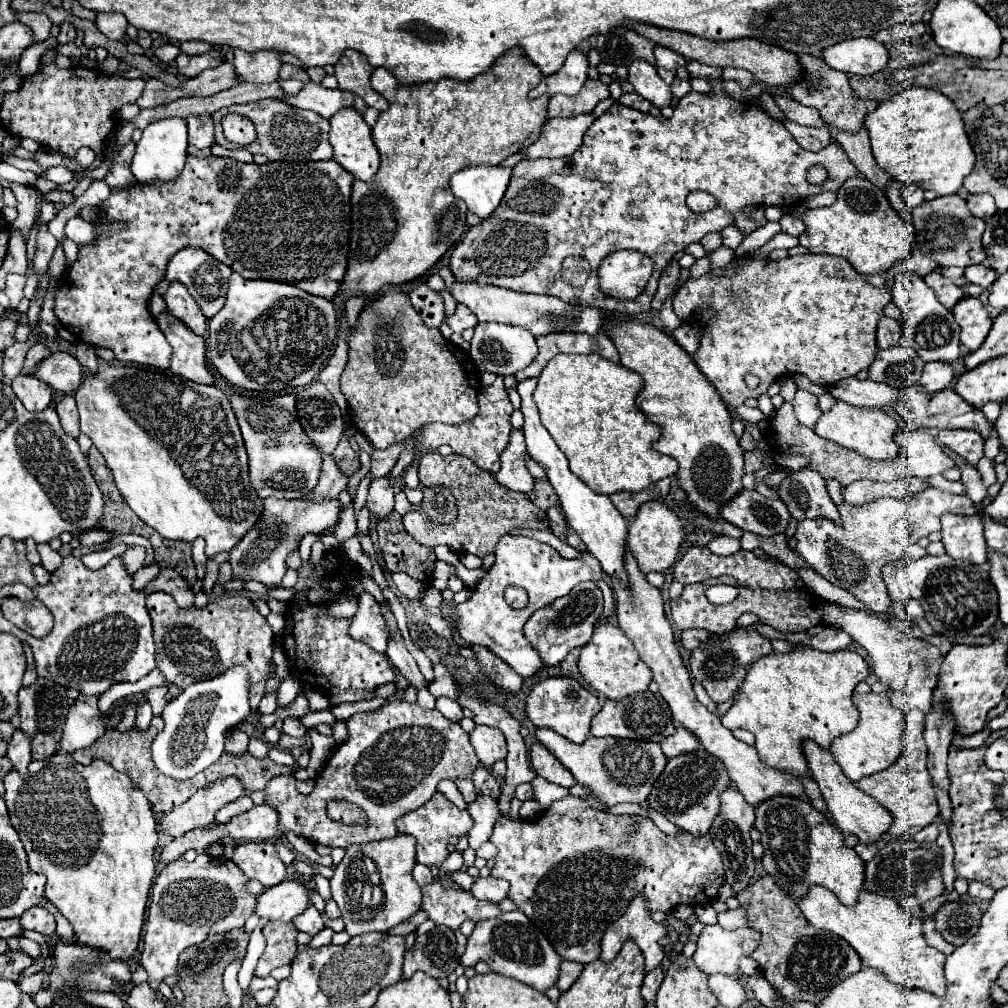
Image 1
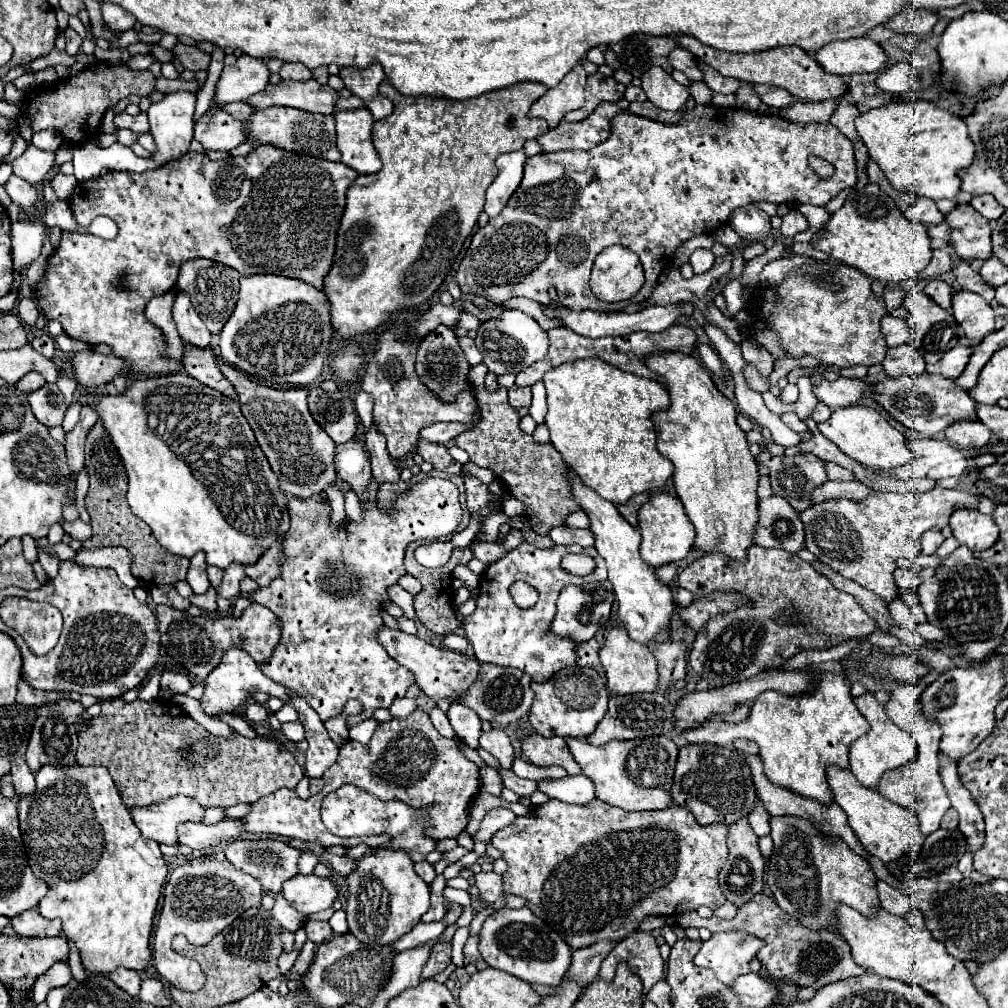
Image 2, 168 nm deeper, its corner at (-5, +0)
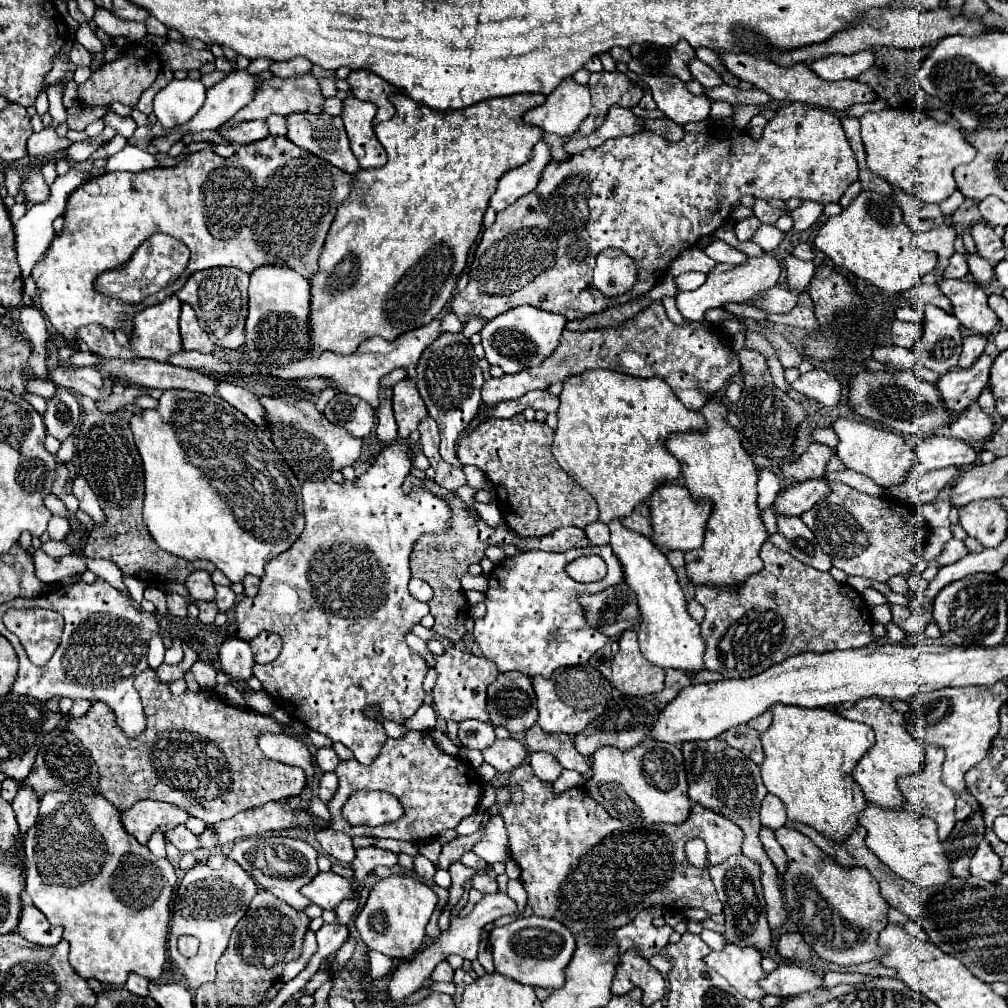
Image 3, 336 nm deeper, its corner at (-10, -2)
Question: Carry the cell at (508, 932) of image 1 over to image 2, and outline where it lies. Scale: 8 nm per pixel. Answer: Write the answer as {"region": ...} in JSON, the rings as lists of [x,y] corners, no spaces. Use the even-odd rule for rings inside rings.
{"region":[[[528,907],[500,909],[492,913],[482,925],[478,949],[482,959],[490,967],[516,975],[518,979],[530,985],[540,983],[556,987],[566,975],[572,961],[572,949],[568,947],[568,943],[554,929],[550,929],[540,917],[536,917]]]}

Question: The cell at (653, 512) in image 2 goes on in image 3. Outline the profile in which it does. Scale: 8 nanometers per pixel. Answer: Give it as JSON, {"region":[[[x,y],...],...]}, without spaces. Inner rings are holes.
{"region":[[[663,485],[659,487],[651,499],[651,527],[653,527],[653,545],[661,551],[691,551],[703,545],[703,531],[711,511],[707,501],[697,503],[693,501],[691,493],[679,485]]]}

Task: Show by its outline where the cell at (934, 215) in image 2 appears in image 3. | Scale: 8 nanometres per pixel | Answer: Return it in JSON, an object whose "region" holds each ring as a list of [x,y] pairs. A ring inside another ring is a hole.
{"region":[[[933,227],[933,231],[917,233],[917,247],[925,251],[933,251],[939,257],[937,263],[937,275],[943,275],[943,267],[947,265],[947,259],[955,253],[953,241],[957,233],[953,227]]]}

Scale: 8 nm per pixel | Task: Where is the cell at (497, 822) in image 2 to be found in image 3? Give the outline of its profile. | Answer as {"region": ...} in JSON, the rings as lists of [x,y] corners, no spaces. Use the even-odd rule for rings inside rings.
{"region":[[[481,825],[481,829],[479,829],[477,833],[473,833],[473,835],[469,835],[469,837],[457,837],[457,839],[453,839],[451,843],[443,845],[443,851],[441,851],[441,855],[439,855],[437,867],[447,869],[451,863],[459,861],[463,853],[471,851],[471,847],[473,847],[477,841],[481,841],[483,831],[485,831],[485,825]]]}

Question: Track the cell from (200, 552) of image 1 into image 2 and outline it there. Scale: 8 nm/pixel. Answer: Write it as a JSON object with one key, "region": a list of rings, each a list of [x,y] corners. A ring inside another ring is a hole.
{"region":[[[196,553],[190,559],[190,569],[188,569],[186,581],[188,581],[188,585],[192,587],[194,593],[206,593],[208,591],[210,581],[208,581],[208,575],[206,575],[206,559],[204,559],[204,553]]]}

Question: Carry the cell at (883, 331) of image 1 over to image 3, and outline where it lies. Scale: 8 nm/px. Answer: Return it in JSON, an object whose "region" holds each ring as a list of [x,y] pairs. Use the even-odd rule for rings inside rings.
{"region":[[[895,319],[891,325],[891,339],[895,345],[911,349],[919,341],[921,329],[923,329],[921,323],[905,323],[905,321]]]}

